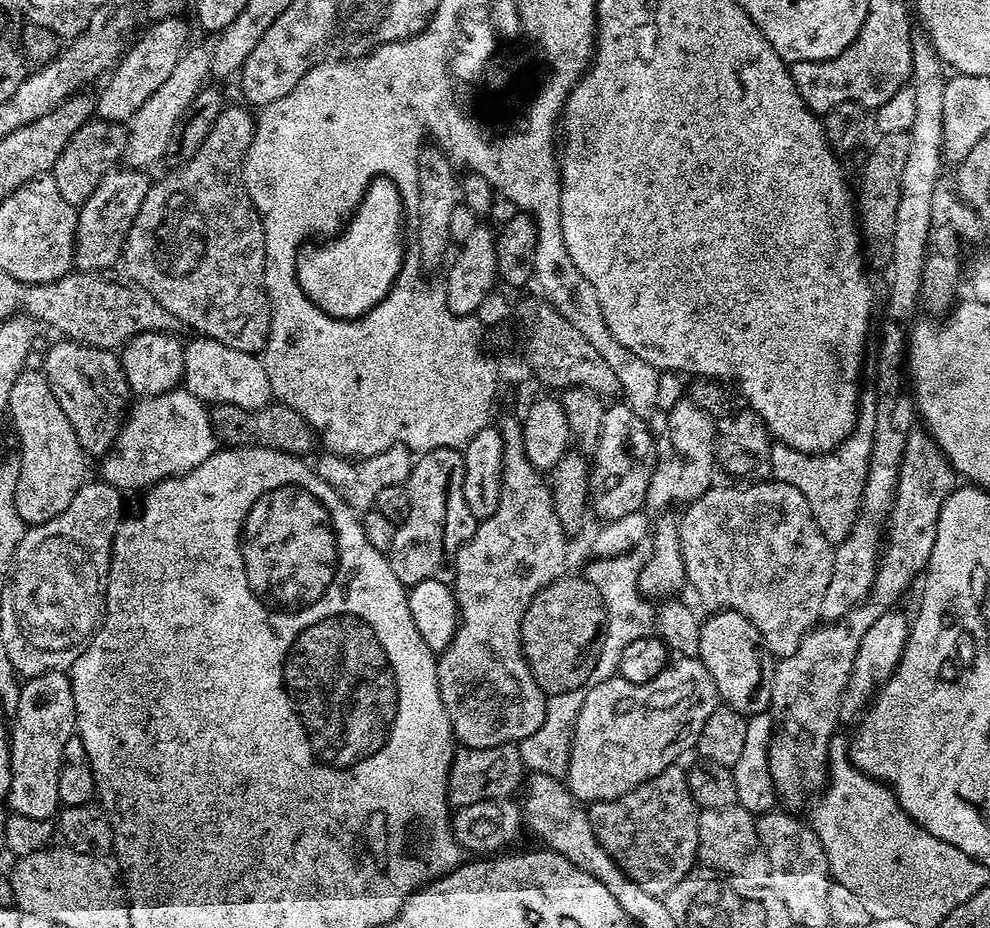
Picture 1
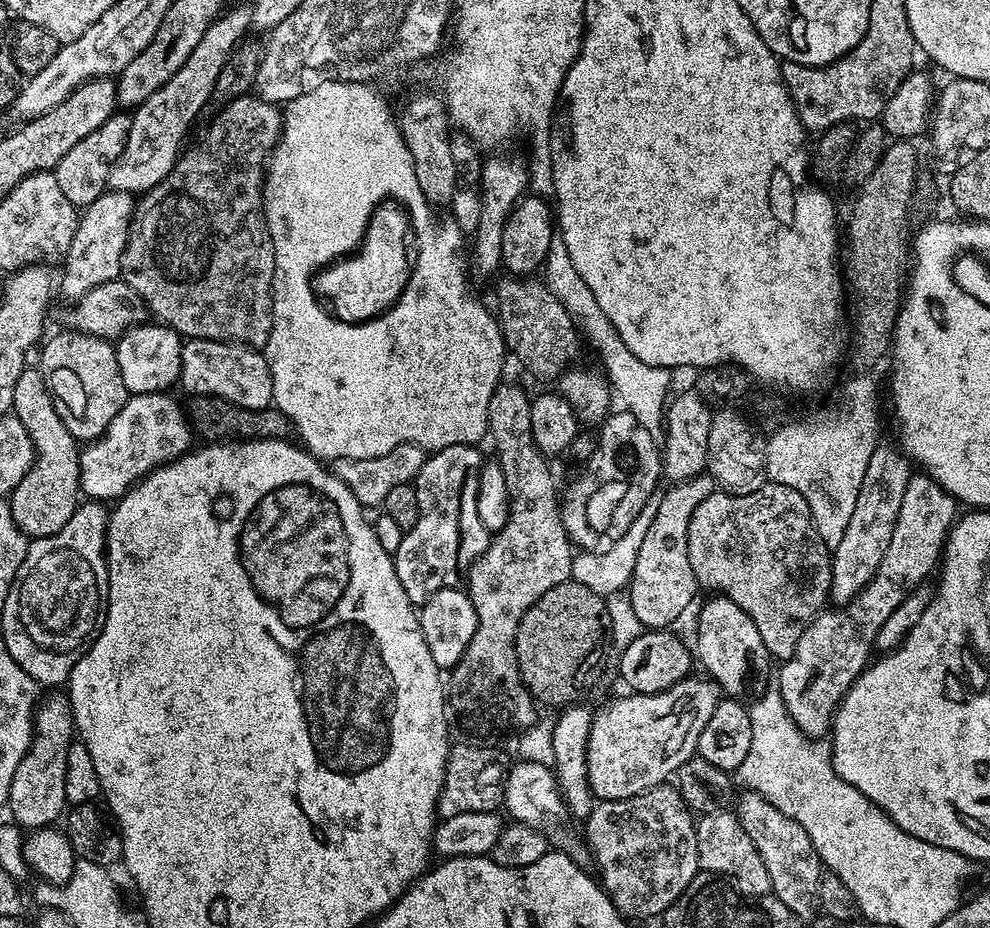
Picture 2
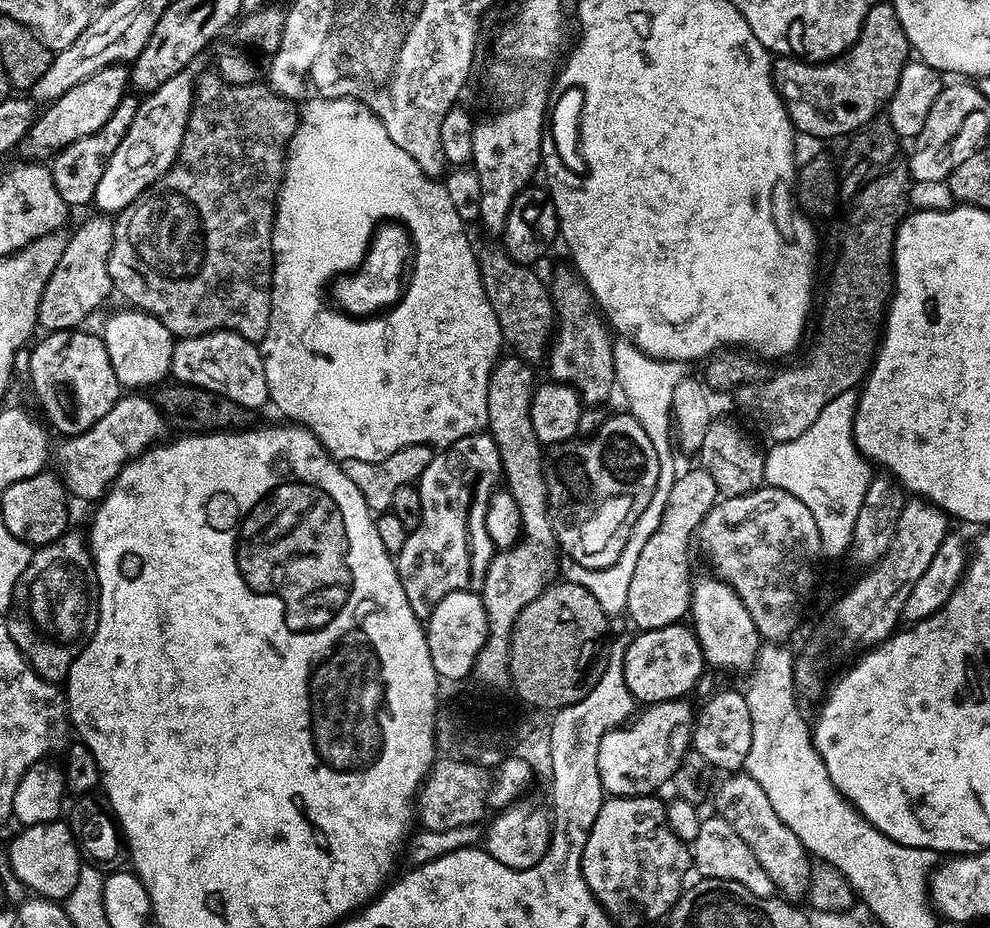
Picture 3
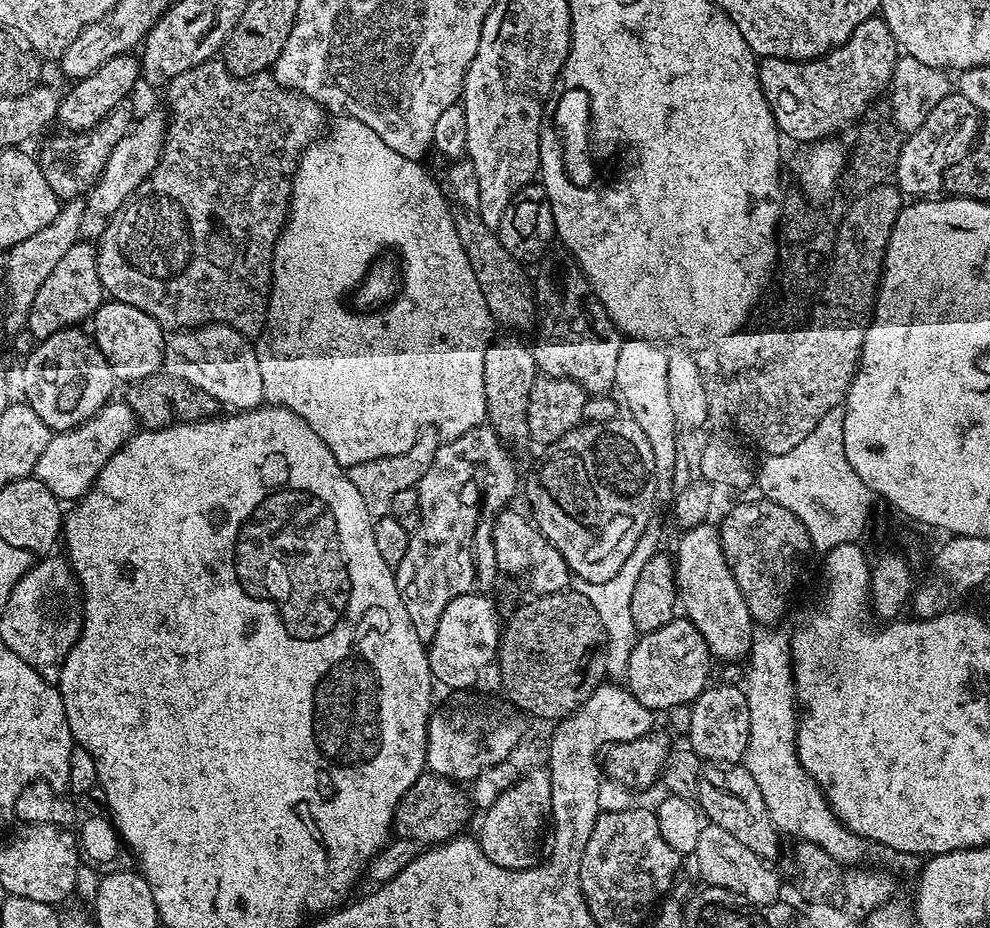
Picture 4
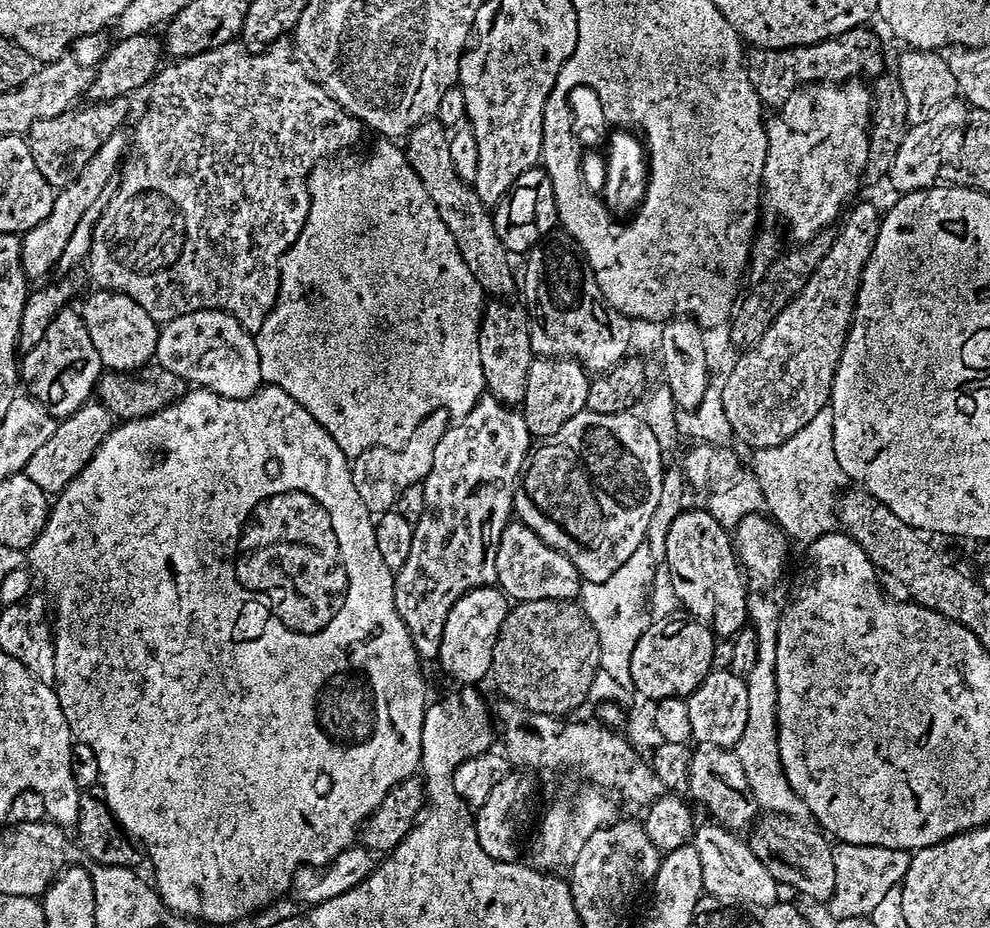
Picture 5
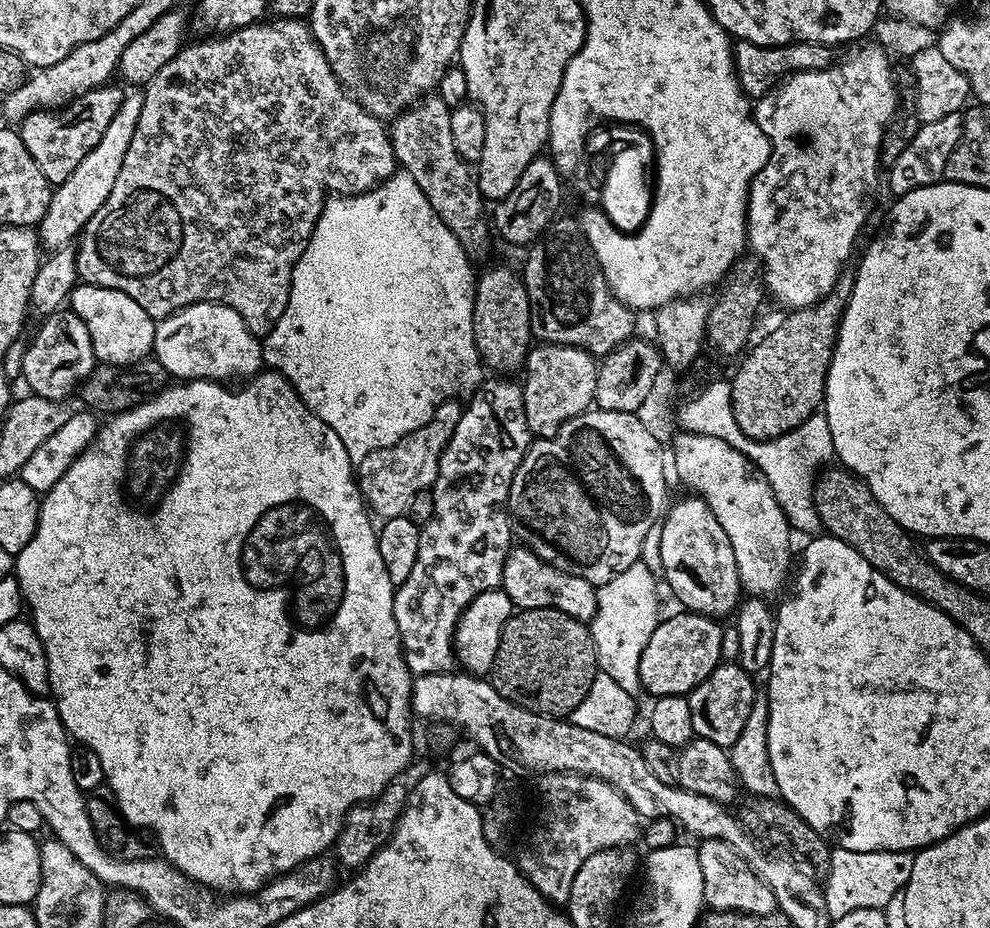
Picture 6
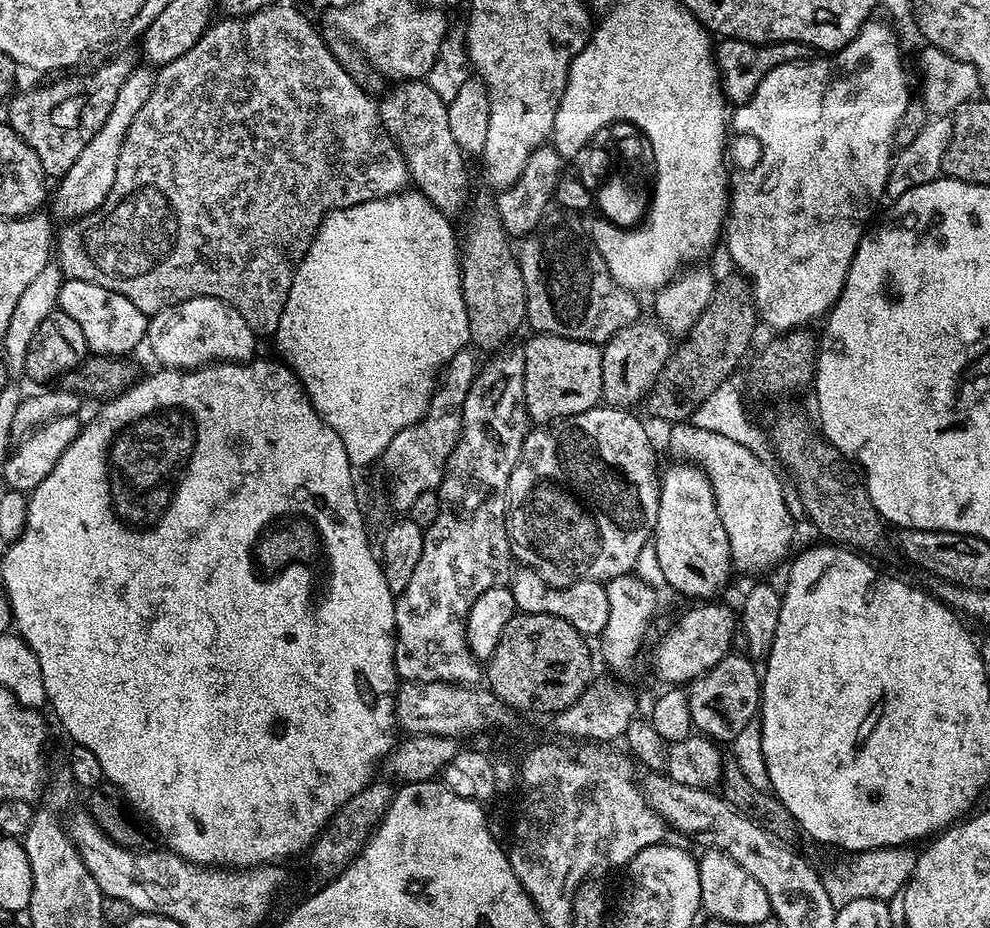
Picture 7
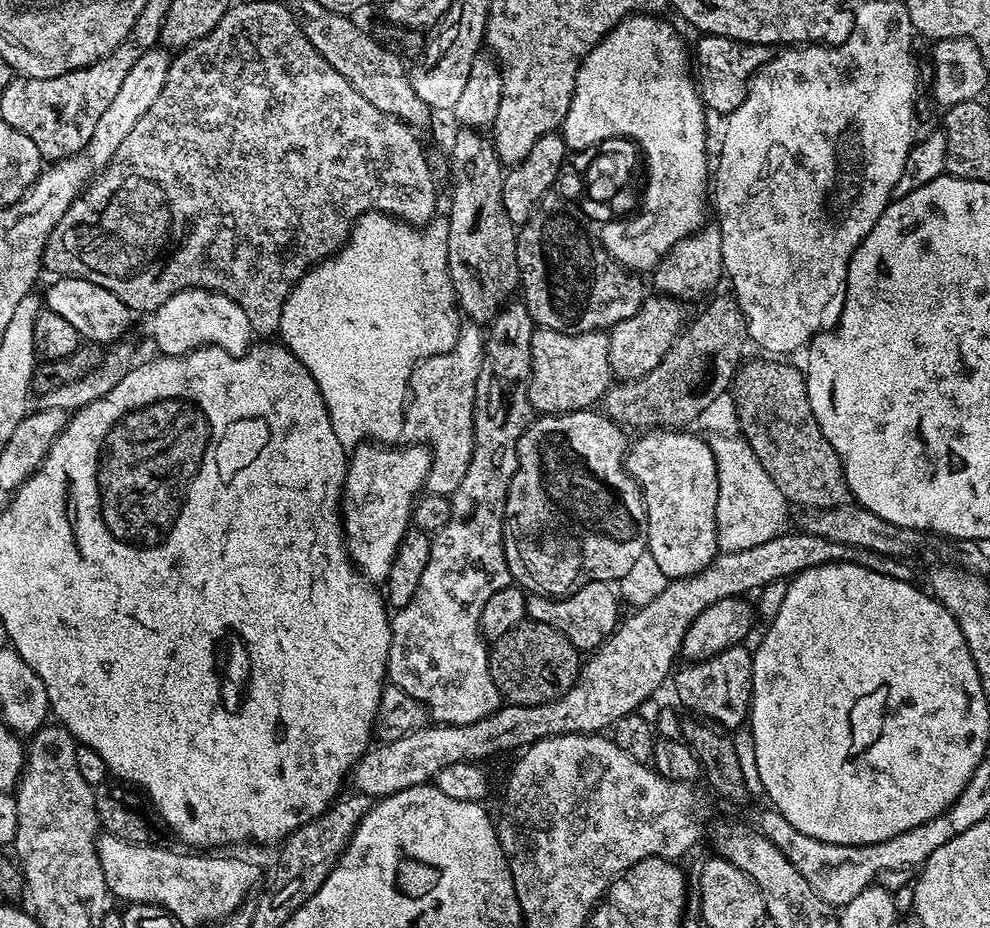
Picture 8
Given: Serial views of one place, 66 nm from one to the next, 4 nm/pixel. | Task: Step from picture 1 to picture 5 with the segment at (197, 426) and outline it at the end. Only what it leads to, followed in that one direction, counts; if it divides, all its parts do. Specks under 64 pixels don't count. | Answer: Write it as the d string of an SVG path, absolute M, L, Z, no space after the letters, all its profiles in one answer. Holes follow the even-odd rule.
M89 402L72 416L63 417L57 423L54 434L26 462L23 475L34 482L35 486L47 494L59 494L74 477L90 462L90 458L98 450L114 427L114 417L106 406L99 402Z

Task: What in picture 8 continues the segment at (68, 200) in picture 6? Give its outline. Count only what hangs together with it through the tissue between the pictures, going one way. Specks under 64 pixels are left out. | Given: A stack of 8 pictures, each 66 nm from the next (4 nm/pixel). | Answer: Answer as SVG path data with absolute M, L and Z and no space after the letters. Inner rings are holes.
M160 46L141 51L140 57L132 61L130 70L126 70L126 78L122 78L122 87L118 89L117 96L111 100L110 106L106 106L102 118L98 118L98 126L94 126L94 134L86 149L93 169L99 170L107 166L118 146L122 146L126 134L134 130L134 122L138 122L138 118L142 118L142 114L146 114L146 110L150 110L154 102L158 102L158 94L162 94L162 86L166 86L169 63L169 53Z

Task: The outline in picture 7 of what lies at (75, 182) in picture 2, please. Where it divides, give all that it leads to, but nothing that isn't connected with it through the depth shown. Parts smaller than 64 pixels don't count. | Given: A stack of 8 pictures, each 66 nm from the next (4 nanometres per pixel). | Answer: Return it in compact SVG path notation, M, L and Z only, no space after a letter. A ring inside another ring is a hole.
M116 56L89 76L76 76L73 80L58 78L55 79L58 81L45 88L17 91L7 101L7 123L24 139L26 146L38 154L45 177L62 177L70 166L74 166L74 162L78 162L78 154L82 154L86 142L90 142L102 122L110 118L110 110L114 110L114 102L118 99L118 90L122 90L122 82L126 82L133 67L134 61L130 57Z

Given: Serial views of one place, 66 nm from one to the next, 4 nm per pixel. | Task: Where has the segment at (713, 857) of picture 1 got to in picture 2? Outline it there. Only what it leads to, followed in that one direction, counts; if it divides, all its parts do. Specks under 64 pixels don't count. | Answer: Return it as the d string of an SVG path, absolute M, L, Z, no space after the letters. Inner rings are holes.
M721 810L701 815L695 821L695 826L698 858L703 871L735 882L741 893L752 898L767 896L771 893L770 874L766 874L766 866L754 842L750 842L750 834L742 830L742 822L736 817L735 811Z

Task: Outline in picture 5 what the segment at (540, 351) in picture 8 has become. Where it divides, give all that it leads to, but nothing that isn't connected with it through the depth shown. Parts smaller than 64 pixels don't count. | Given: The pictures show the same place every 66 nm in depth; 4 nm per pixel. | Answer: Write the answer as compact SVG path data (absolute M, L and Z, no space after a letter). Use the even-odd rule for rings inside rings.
M559 358L533 359L530 366L530 378L526 378L526 394L522 405L529 437L544 436L540 438L551 438L555 436L558 430L562 430L562 426L566 426L566 422L570 422L570 418L574 418L574 414L585 411L589 407L589 383L589 373L585 372L584 367L577 363L576 360L561 360Z

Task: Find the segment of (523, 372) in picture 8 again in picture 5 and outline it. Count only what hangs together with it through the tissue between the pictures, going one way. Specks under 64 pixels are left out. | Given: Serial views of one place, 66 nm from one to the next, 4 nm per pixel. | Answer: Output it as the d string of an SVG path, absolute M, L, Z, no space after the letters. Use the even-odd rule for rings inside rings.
M485 394L480 397L476 408L462 422L453 423L448 427L446 434L442 434L442 442L438 442L438 447L434 450L434 466L430 466L430 474L425 478L422 485L424 497L426 498L426 510L422 514L420 521L414 525L414 543L410 546L410 558L406 558L406 566L402 566L394 576L394 602L396 603L396 609L402 618L402 622L406 622L406 630L410 634L410 642L414 642L414 650L421 661L435 661L439 657L440 647L442 646L442 632L446 626L446 618L454 604L470 590L486 588L496 584L496 551L498 550L498 542L502 538L502 530L514 516L516 485L520 482L522 469L530 456L528 443L530 443L530 437L528 427L524 421L523 411L517 410L512 406L506 407L501 400L495 400L493 396Z

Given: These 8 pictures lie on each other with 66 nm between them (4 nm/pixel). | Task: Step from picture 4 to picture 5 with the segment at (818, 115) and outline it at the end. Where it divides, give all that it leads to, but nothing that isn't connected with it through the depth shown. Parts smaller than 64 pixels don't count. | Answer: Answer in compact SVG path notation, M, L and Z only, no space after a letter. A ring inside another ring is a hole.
M861 26L846 30L841 36L817 44L803 44L797 48L753 47L746 56L748 81L754 86L761 105L769 109L778 107L780 95L791 88L799 89L801 86L822 83L838 85L855 81L857 78L877 77L885 71L886 65L884 52L880 49L880 40L870 29L871 27Z

